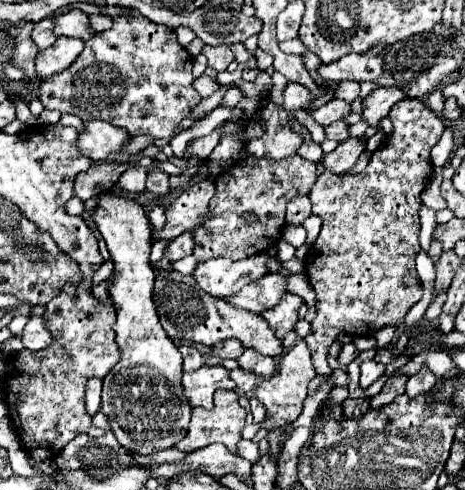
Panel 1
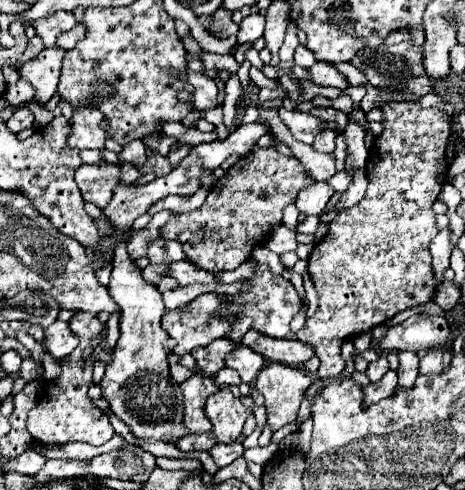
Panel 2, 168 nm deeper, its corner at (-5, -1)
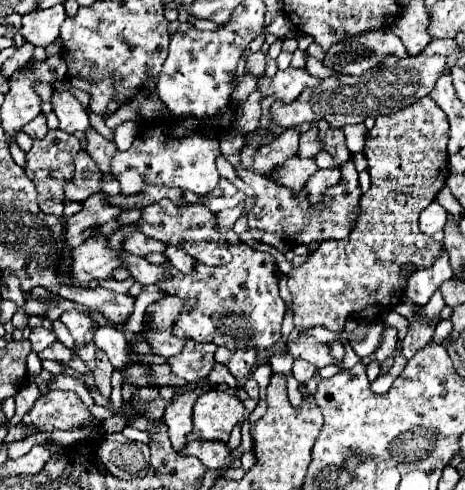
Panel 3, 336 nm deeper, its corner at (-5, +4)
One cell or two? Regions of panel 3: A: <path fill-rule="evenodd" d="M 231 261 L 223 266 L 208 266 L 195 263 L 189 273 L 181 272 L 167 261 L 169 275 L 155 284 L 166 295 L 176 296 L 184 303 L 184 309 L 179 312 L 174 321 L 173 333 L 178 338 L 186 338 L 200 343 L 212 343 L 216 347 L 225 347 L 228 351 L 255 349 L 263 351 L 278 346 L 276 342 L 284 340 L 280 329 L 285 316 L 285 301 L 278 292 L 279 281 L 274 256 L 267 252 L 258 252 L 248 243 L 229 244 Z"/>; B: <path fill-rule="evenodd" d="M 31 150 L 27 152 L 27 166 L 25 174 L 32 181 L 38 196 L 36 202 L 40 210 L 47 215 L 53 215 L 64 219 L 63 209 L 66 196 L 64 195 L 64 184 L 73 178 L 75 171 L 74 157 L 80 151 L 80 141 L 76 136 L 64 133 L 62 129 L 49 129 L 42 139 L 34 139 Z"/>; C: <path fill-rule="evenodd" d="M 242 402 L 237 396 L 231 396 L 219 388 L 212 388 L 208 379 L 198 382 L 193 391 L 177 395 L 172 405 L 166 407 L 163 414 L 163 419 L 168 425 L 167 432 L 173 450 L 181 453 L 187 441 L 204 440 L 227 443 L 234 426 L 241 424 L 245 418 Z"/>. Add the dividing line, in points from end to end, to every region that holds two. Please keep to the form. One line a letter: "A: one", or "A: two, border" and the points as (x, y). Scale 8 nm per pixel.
A: one
B: one
C: two, border (212, 388), (204, 391), (193, 402), (191, 414), (192, 428), (186, 435), (187, 440)

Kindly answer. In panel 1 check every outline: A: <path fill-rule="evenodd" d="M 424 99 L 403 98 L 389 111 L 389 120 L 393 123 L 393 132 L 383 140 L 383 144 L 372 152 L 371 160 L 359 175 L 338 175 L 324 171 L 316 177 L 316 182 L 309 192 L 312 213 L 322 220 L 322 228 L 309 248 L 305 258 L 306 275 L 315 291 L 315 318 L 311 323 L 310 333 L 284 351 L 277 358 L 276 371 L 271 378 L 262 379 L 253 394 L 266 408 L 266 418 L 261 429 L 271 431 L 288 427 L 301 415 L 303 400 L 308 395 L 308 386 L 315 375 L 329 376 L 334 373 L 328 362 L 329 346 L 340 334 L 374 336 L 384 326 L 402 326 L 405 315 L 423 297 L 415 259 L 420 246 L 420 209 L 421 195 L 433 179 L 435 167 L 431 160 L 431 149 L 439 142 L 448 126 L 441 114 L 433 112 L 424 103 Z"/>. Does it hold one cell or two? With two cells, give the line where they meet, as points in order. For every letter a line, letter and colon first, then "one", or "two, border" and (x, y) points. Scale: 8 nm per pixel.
A: two, border (301, 339), (306, 343), (307, 349), (310, 352), (311, 363), (316, 374)

